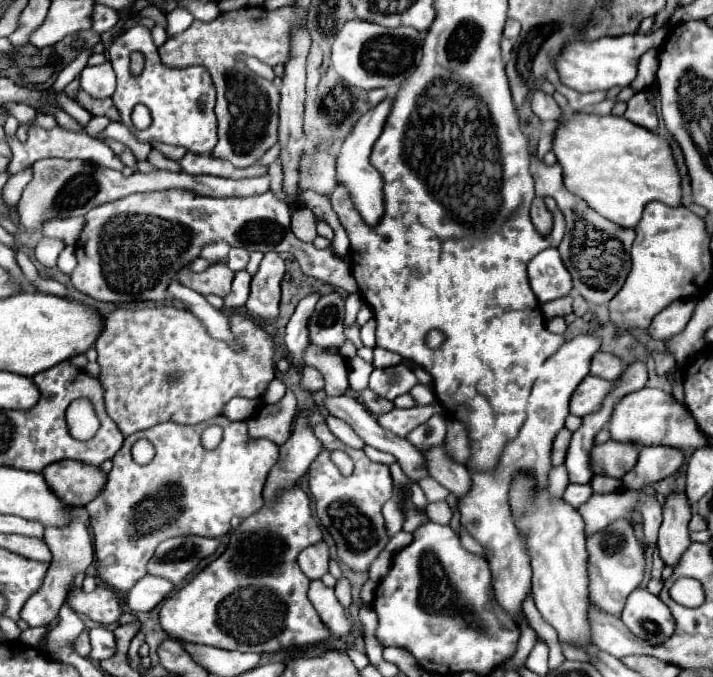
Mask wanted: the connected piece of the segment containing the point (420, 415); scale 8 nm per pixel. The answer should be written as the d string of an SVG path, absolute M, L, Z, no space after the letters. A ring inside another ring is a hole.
M432 402L426 406L414 406L410 410L402 410L402 408L394 408L392 412L386 412L382 416L378 416L378 424L384 426L386 430L394 432L396 436L406 436L410 434L416 426L424 424L434 412L444 412L442 404Z

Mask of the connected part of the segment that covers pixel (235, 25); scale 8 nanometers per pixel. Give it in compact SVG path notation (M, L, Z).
M240 8L224 12L212 22L194 20L194 24L168 38L160 48L160 60L172 68L204 66L216 86L216 118L218 118L218 144L212 150L216 158L232 162L236 168L252 166L270 146L278 140L278 88L264 78L258 78L242 62L236 62L236 54L256 56L271 67L284 65L290 57L290 30L304 18L302 10L278 8L268 12L264 8Z

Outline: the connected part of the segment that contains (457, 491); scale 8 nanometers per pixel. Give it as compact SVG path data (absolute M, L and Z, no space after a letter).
M446 444L434 446L426 452L422 452L424 460L430 460L430 476L434 480L438 480L444 488L448 488L456 498L464 496L470 490L470 472L464 464L454 462L448 452L446 452Z

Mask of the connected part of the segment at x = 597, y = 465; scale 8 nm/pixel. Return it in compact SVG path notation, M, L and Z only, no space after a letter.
M608 440L604 444L598 444L592 450L594 474L622 478L638 462L640 448L642 448L640 444L618 444L616 440Z

